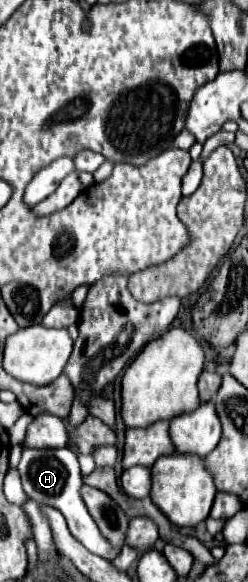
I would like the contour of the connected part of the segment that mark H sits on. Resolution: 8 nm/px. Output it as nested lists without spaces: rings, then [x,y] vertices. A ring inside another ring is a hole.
[[[68,447],[62,449],[62,453],[56,451],[36,451],[36,449],[24,449],[20,465],[18,465],[20,477],[22,477],[22,489],[26,491],[26,495],[34,501],[38,501],[40,505],[48,505],[58,509],[64,517],[66,523],[70,527],[70,533],[88,549],[94,551],[94,555],[100,555],[108,561],[116,559],[120,549],[116,549],[98,529],[98,525],[94,523],[94,519],[90,517],[90,513],[86,511],[86,505],[82,505],[82,497],[78,495],[80,487],[82,487],[82,475],[80,475],[80,465],[78,459],[74,455],[74,451],[70,451]]]

